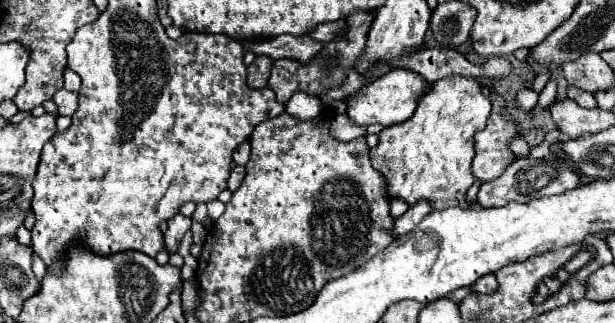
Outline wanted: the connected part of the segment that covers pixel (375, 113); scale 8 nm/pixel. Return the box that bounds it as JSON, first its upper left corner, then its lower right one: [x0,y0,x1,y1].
[347,68,431,126]

